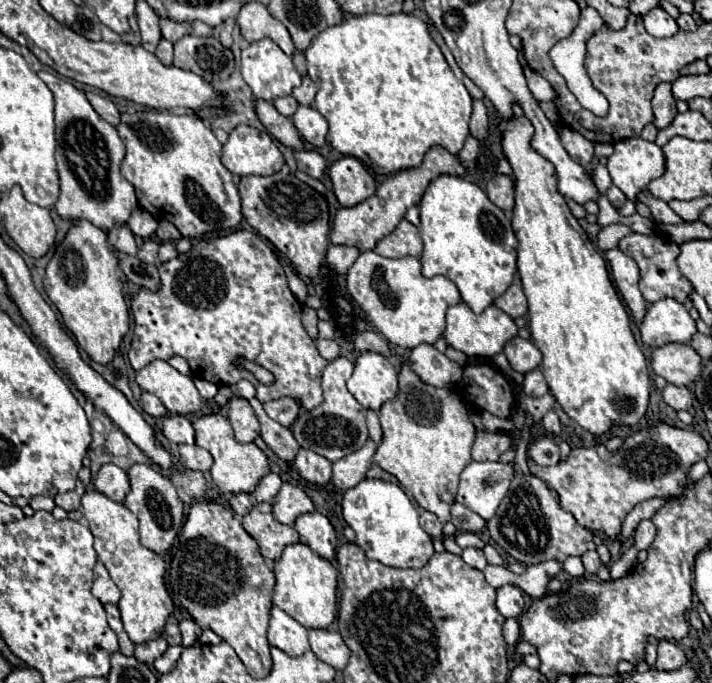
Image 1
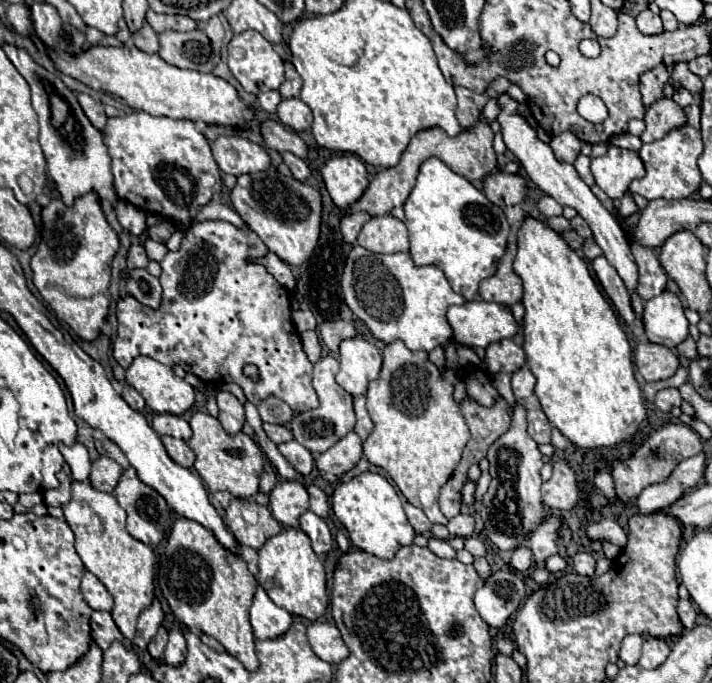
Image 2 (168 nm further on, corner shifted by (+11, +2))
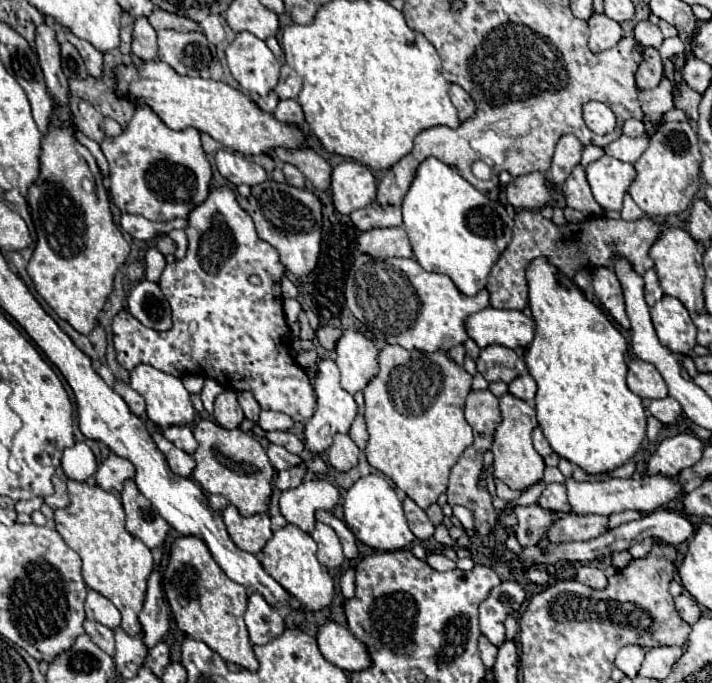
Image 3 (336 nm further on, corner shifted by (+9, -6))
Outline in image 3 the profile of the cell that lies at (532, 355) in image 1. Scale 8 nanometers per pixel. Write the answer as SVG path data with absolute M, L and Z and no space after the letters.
M504 346L482 348L482 352L476 360L476 368L488 382L502 380L506 384L510 384L514 378L518 378L526 372L524 360L514 350L504 348Z

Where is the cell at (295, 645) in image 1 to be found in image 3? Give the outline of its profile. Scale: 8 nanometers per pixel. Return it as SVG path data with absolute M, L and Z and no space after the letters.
M254 592L248 596L248 610L244 614L244 622L252 644L266 644L286 630L280 612Z

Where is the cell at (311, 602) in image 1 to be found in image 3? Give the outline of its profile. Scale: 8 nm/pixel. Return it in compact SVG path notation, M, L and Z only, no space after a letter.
M286 524L284 528L276 530L274 536L266 542L262 566L264 570L282 586L286 588L306 610L320 610L328 606L334 598L334 580L324 566L316 560L316 542L310 534L302 532L294 524Z

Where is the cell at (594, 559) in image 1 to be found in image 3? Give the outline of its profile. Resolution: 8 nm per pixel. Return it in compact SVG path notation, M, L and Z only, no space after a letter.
M586 564L586 566L580 566L578 568L578 574L576 574L576 580L590 586L590 588L596 588L596 590L602 590L608 586L608 580L604 576L604 572L592 564Z

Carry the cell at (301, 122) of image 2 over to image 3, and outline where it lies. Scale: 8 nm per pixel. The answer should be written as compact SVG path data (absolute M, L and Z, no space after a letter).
M280 100L276 110L274 110L276 120L284 122L284 124L296 124L296 126L304 126L304 114L302 108L296 100Z

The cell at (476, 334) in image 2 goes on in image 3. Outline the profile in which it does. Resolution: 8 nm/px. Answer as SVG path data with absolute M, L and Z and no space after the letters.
M484 308L466 320L468 336L480 346L500 344L506 348L526 348L534 340L536 322L518 310Z

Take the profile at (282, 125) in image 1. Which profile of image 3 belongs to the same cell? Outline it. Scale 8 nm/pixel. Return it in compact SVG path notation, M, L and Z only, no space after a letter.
M276 148L274 152L282 162L288 162L288 164L296 166L298 170L302 170L302 174L312 182L312 186L316 190L328 190L330 188L330 172L332 172L332 168L314 150L310 150L310 148L304 148L304 150Z

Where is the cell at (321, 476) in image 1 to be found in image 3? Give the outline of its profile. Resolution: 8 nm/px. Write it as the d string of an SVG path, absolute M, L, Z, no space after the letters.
M268 444L266 454L268 454L268 458L270 458L272 466L274 466L278 472L280 472L280 470L288 470L290 466L296 466L298 462L302 462L302 460L300 460L300 456L290 454L286 448L276 446L276 444Z

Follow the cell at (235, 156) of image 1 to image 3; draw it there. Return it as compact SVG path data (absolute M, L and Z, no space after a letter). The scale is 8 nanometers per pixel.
M230 150L216 152L216 168L234 186L238 186L238 184L256 186L266 180L266 172L262 166L258 166L256 162L244 158L242 154L230 152Z

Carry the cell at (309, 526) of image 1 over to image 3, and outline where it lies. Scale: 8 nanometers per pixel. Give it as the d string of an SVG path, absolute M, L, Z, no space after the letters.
M316 522L316 528L312 532L312 538L318 544L316 558L322 566L326 568L338 568L344 564L344 554L342 554L342 544L336 536L336 532L322 522Z

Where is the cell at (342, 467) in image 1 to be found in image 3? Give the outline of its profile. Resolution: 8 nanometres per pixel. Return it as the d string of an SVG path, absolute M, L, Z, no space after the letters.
M334 434L334 442L326 452L330 466L334 466L338 472L348 472L354 468L358 464L358 454L360 450L348 434Z

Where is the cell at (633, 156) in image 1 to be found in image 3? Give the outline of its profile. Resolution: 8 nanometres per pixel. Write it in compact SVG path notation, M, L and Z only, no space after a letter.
M602 156L586 166L594 200L604 210L622 210L622 196L634 180L634 166L612 156Z

